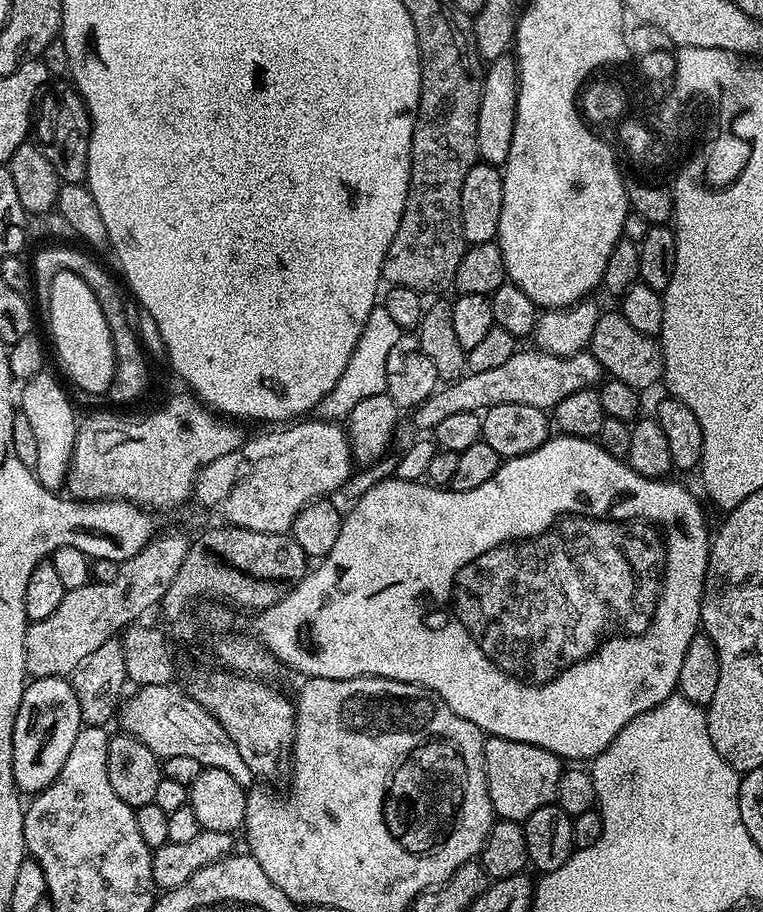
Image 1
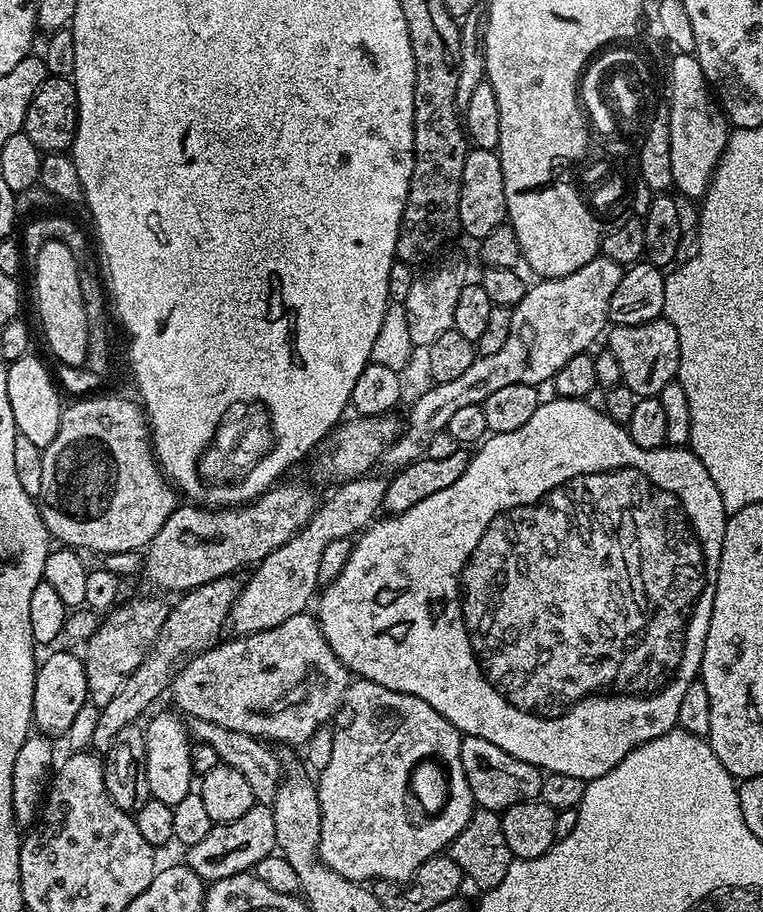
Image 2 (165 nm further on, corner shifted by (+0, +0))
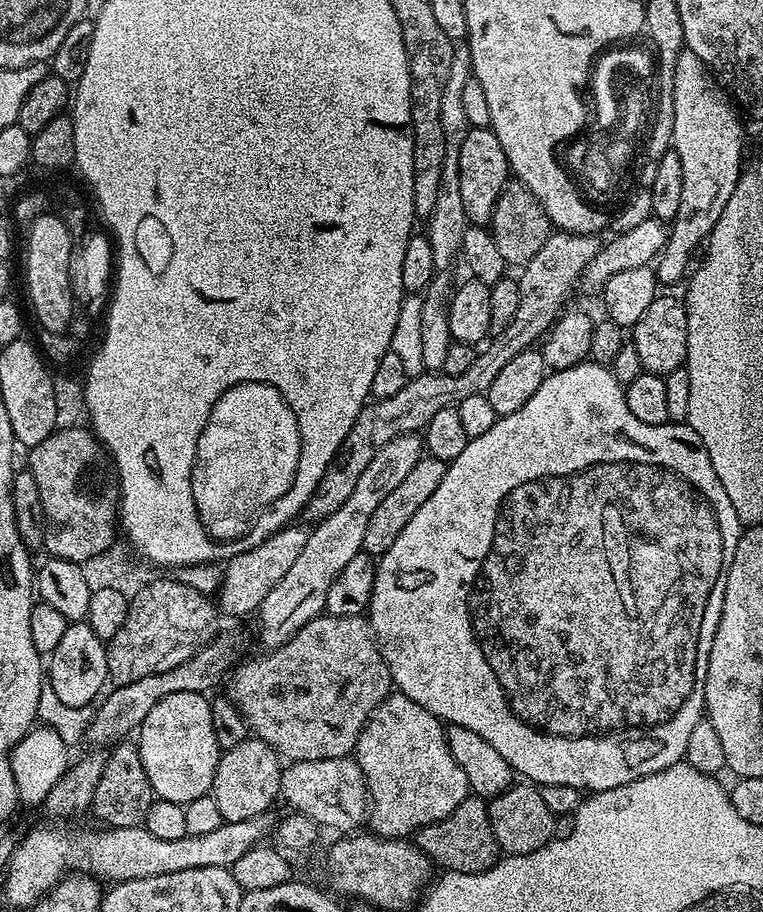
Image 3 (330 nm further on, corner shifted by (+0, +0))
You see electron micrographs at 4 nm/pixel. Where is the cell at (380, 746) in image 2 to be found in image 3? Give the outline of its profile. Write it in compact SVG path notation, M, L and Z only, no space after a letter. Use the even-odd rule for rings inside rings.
M389 694L365 722L356 739L354 759L368 787L367 827L372 827L369 829L381 838L411 837L421 828L445 820L470 795L466 773L454 762L454 754L450 754L445 725L430 710L422 710L418 702L410 702L410 698L399 694Z

